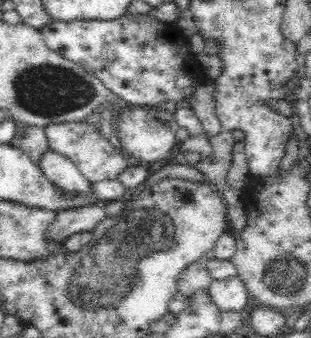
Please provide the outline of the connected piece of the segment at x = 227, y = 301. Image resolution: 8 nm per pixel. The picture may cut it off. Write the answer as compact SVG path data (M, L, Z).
M237 274L228 280L213 280L208 289L211 301L222 312L232 310L240 313L252 304L252 297Z

